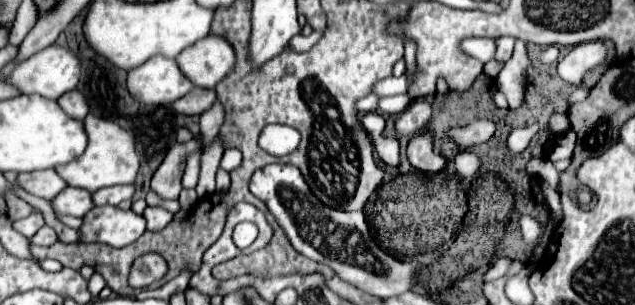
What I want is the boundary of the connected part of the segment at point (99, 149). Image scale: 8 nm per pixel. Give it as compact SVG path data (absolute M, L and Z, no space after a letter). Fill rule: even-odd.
M87 115L83 119L83 127L87 129L87 139L89 139L87 149L75 161L71 161L67 165L57 165L55 171L59 173L59 177L63 177L63 181L67 181L67 185L81 187L91 193L97 189L103 189L103 187L111 187L111 185L133 183L137 177L137 171L139 171L139 155L135 151L133 135L129 131L121 129L115 121L101 119L95 115Z

